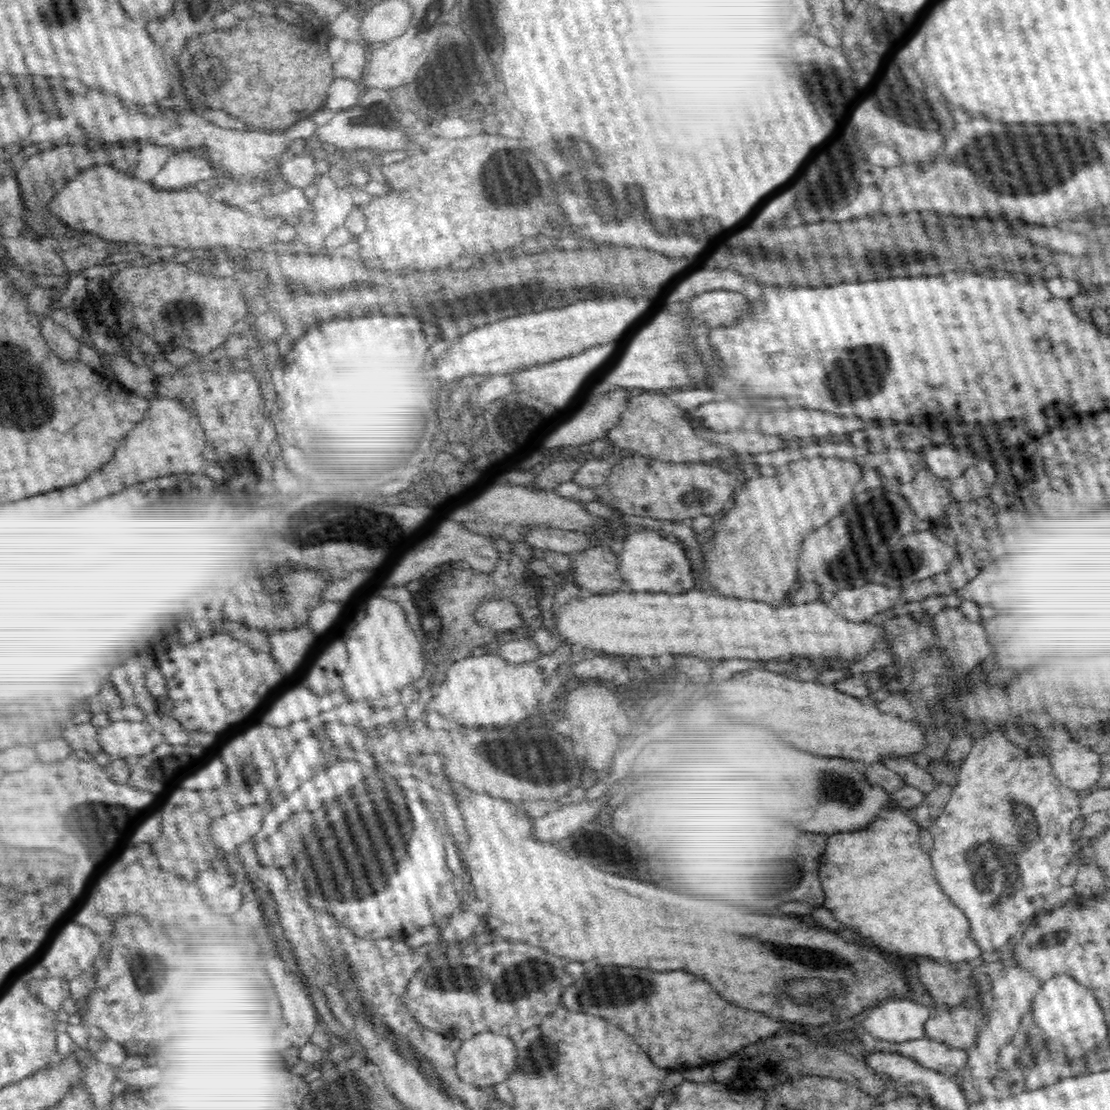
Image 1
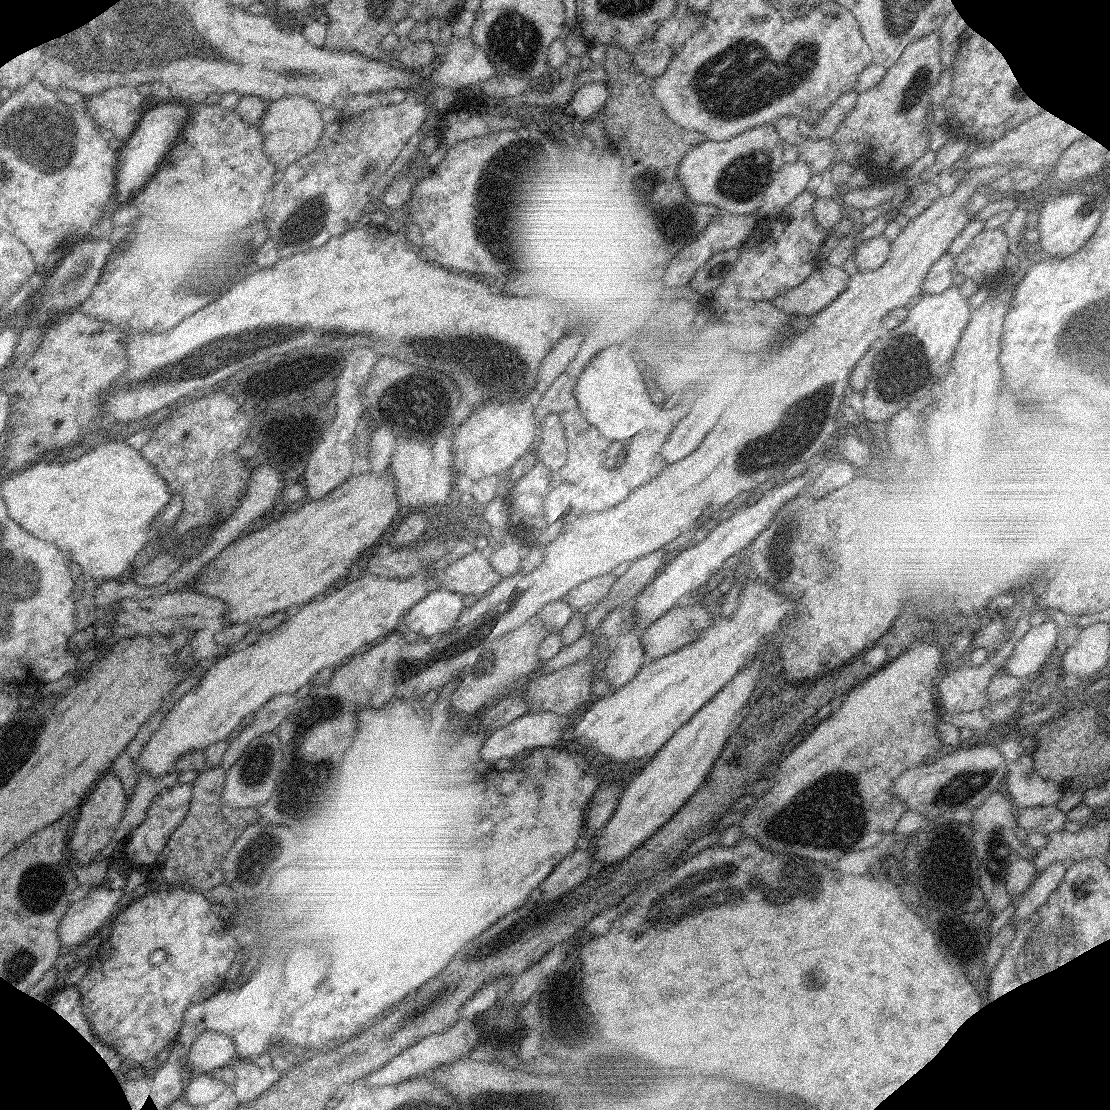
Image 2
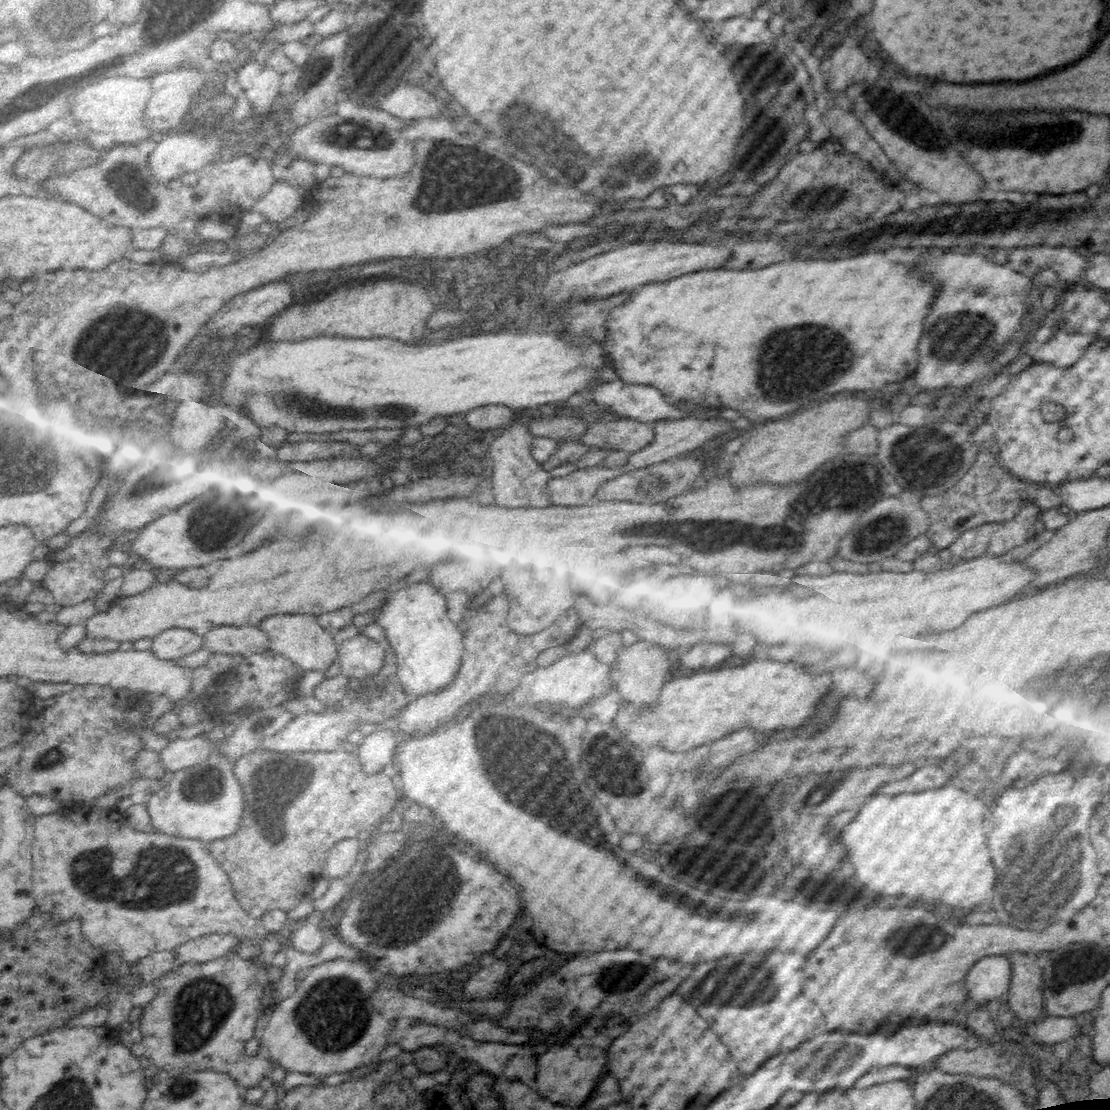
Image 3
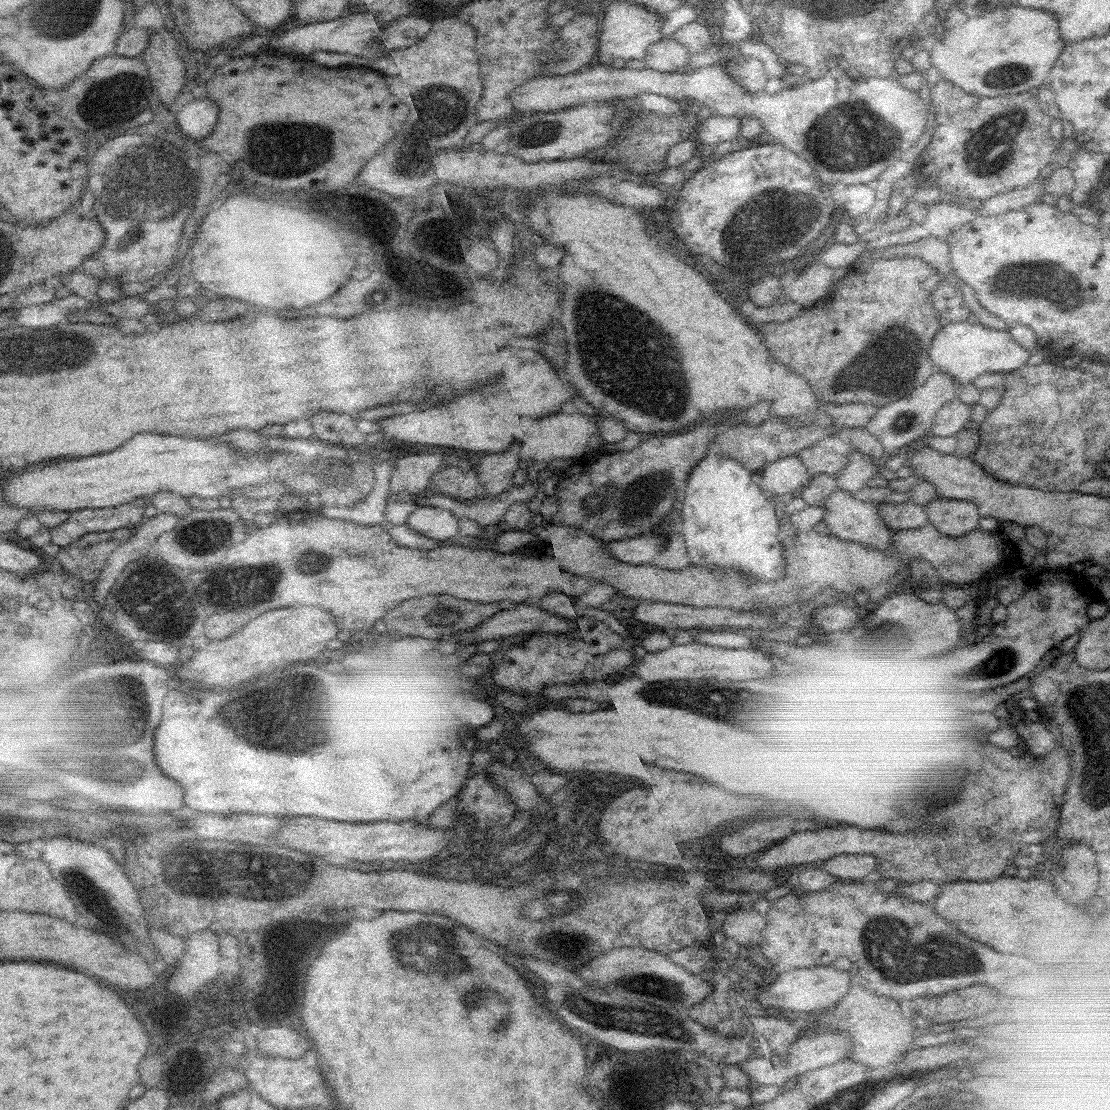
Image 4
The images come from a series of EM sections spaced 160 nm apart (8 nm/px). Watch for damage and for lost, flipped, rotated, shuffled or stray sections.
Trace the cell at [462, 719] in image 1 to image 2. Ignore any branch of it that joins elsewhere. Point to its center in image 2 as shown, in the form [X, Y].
[492, 441]

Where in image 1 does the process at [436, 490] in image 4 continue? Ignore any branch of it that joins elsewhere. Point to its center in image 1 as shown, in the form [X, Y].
[594, 569]

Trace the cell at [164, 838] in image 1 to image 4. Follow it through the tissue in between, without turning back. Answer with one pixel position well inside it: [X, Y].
[868, 342]

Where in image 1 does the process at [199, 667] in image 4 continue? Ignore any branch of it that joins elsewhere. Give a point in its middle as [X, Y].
[754, 554]

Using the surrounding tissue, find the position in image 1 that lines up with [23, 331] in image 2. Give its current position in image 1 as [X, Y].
[829, 1056]

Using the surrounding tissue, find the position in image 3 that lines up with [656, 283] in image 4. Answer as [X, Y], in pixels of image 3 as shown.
[510, 835]

